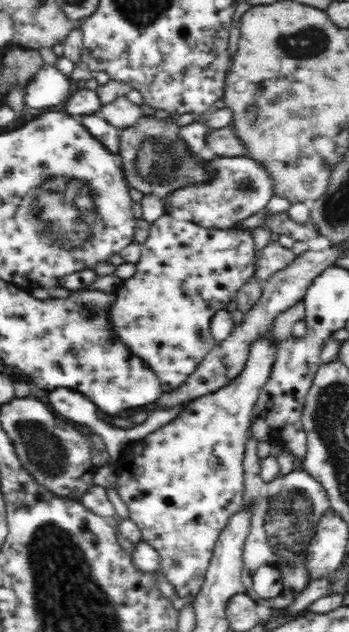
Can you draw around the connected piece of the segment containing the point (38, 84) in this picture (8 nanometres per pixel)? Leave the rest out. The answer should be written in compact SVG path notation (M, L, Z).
M42 62L32 80L24 88L26 104L36 108L56 106L70 96L72 84L69 76L64 75L54 64Z

